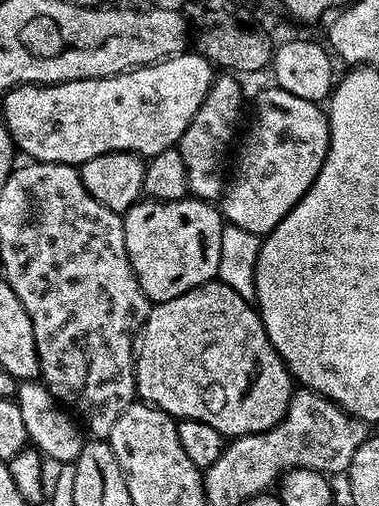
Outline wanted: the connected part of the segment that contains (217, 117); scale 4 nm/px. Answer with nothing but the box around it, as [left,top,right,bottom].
[177,74,243,202]

